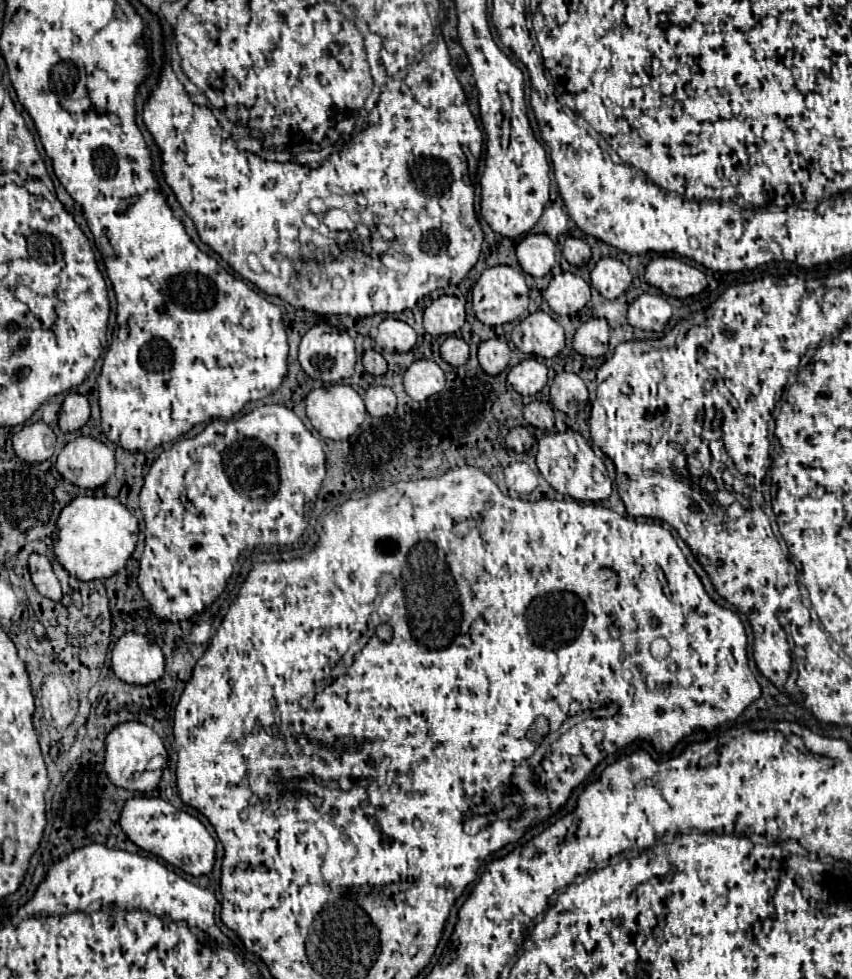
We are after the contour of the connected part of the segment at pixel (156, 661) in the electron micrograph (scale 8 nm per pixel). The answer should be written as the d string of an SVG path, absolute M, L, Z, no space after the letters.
M129 631L115 643L111 665L121 681L131 685L147 685L161 679L165 657L161 647L147 635Z

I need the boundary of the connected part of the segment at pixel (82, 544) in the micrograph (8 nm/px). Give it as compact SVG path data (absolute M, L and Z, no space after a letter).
M83 495L75 497L57 519L57 545L55 555L61 565L77 579L107 579L125 567L135 551L139 537L137 517L115 497Z

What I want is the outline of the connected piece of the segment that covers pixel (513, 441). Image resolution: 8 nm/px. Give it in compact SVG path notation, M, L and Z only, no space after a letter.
M513 427L507 435L507 447L515 453L525 453L533 445L533 437L525 427Z

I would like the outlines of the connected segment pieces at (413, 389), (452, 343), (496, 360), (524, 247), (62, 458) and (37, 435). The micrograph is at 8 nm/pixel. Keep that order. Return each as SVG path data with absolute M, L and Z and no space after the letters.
M419 359L405 371L403 385L405 385L407 395L413 401L423 401L423 399L443 391L445 375L435 361Z
M451 335L441 345L441 359L449 365L463 365L469 359L469 345L461 337Z
M489 339L479 345L479 363L483 371L489 375L501 373L507 367L509 357L511 357L511 351L507 343L501 339Z
M529 233L519 241L517 259L525 273L533 277L543 277L555 265L555 251L557 247L547 235Z
M79 435L59 453L57 469L69 483L97 489L115 473L115 453L99 439Z
M37 421L37 423L25 425L19 433L13 435L13 449L23 461L41 463L53 455L55 439L57 437L53 429L47 423Z

